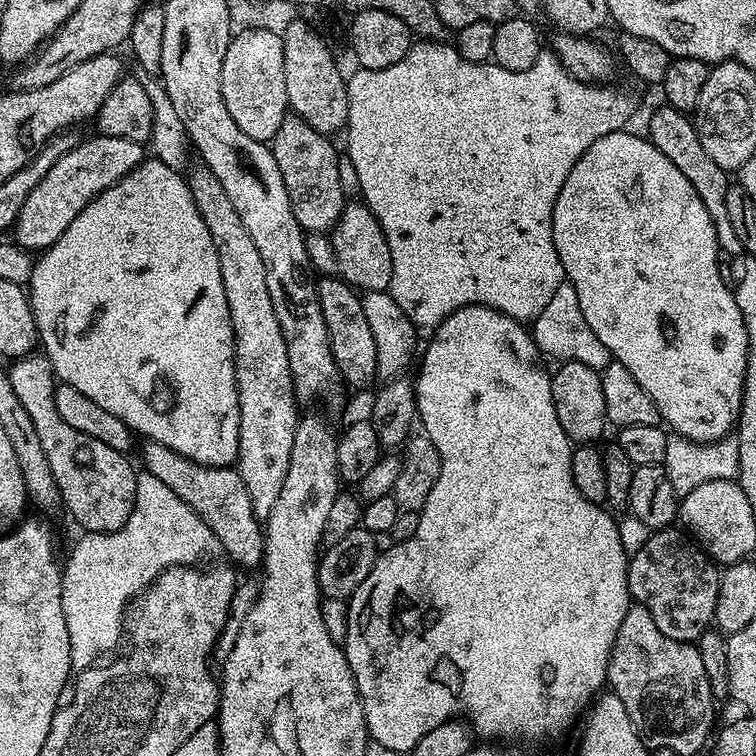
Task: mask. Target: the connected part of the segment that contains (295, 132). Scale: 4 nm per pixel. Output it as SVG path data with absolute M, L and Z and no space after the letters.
M289 114L270 142L286 192L290 195L294 218L298 219L298 224L307 233L331 231L340 220L346 203L338 178L337 160L340 154L329 140L327 135L314 130L300 116Z

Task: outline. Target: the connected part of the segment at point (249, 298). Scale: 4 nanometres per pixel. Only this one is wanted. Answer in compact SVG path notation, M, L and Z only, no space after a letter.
M205 166L194 169L187 181L188 189L192 192L202 220L206 222L206 228L210 230L210 236L214 238L214 246L218 250L218 266L222 270L222 284L226 290L230 322L236 339L236 385L240 407L238 471L242 482L246 482L254 514L268 518L272 507L278 502L278 494L282 494L282 482L286 482L286 470L290 466L290 449L294 447L294 430L301 417L301 413L296 412L298 401L294 390L294 378L290 374L290 357L286 354L286 338L282 334L282 326L278 326L274 302L270 302L270 290L266 286L266 266L262 266L262 257L258 255L258 246L254 246L254 238L250 238L242 218L238 218L234 202L230 202L230 197L226 195L226 190L222 190L218 178Z

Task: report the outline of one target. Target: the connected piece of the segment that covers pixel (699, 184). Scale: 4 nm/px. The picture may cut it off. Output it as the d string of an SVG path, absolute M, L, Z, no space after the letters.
M662 104L656 109L648 124L647 137L652 144L658 146L658 150L674 162L674 166L681 170L682 174L689 179L690 184L698 193L703 206L709 211L710 220L714 224L716 243L725 257L734 257L744 251L744 247L735 237L734 226L730 223L726 209L726 190L730 183L729 173L718 166L702 147L701 139L698 138L693 119L685 112L674 110L673 107Z

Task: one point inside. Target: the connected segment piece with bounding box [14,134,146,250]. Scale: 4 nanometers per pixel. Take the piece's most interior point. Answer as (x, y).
(81, 174)

